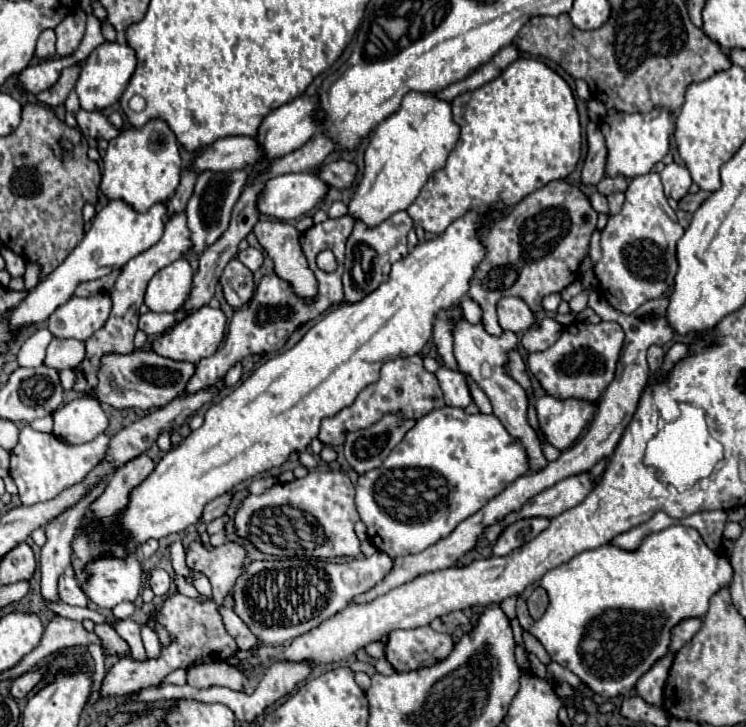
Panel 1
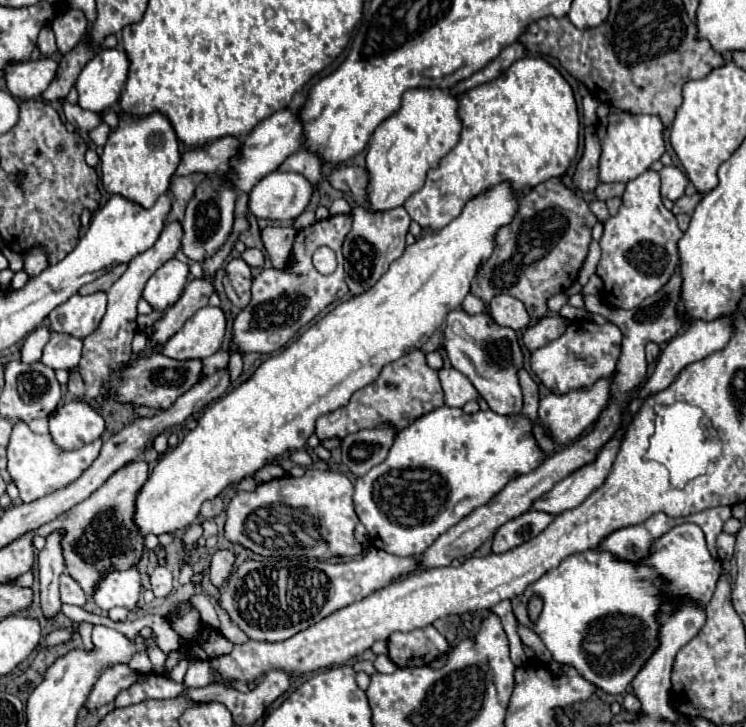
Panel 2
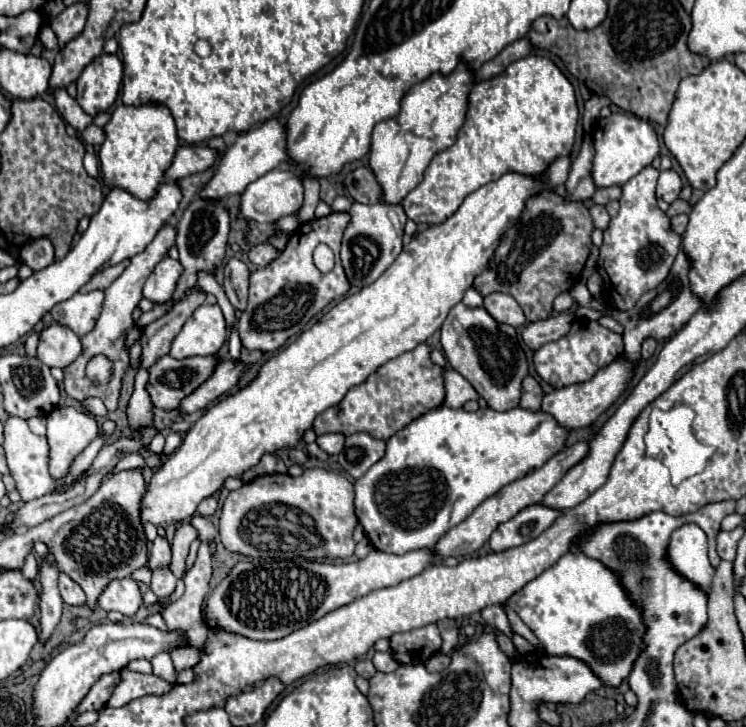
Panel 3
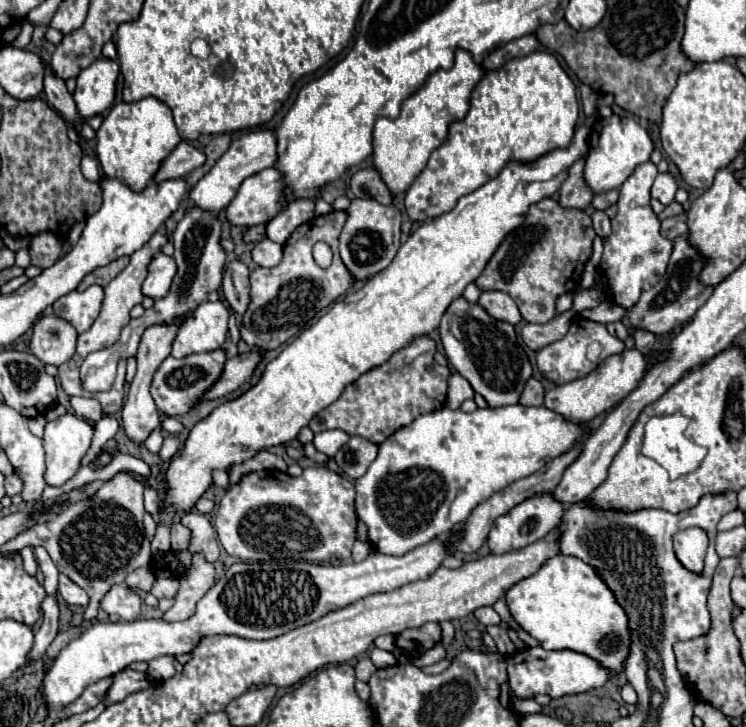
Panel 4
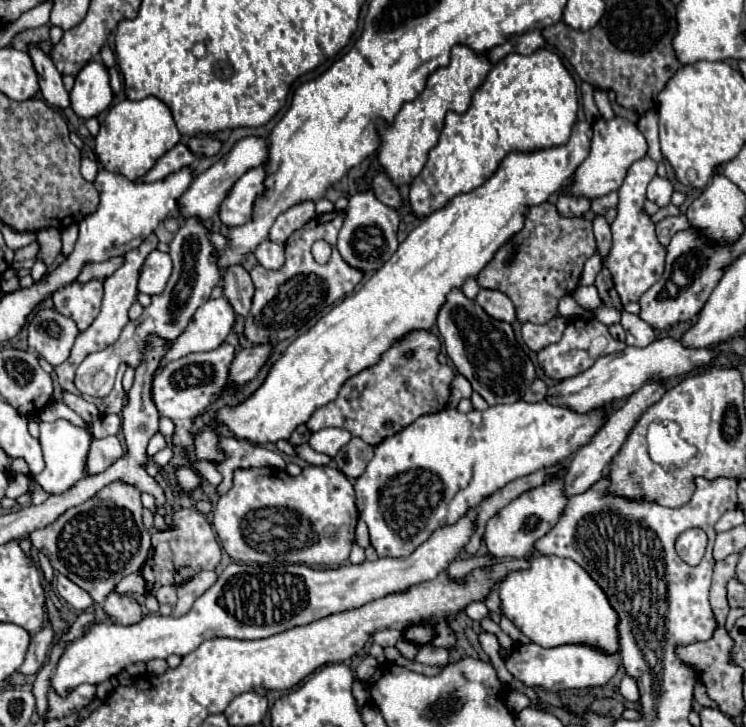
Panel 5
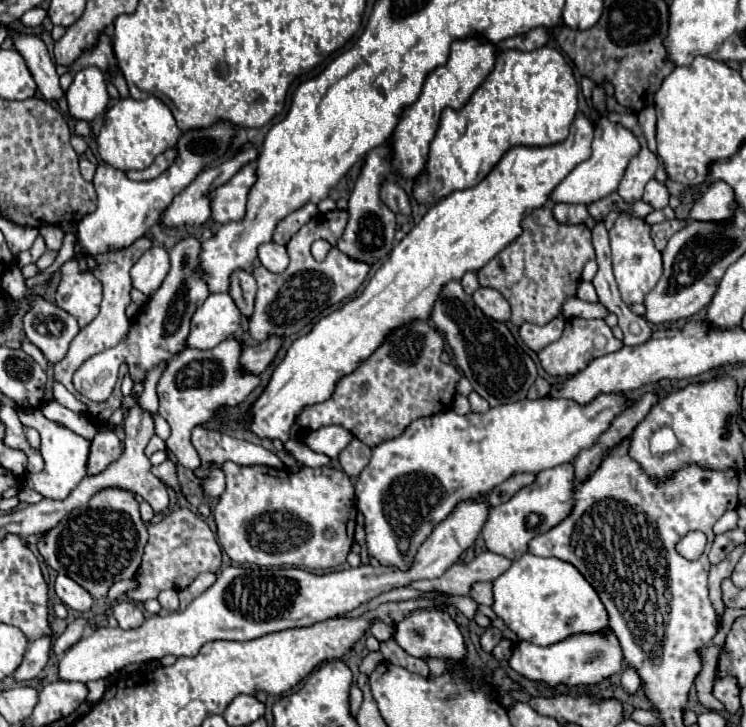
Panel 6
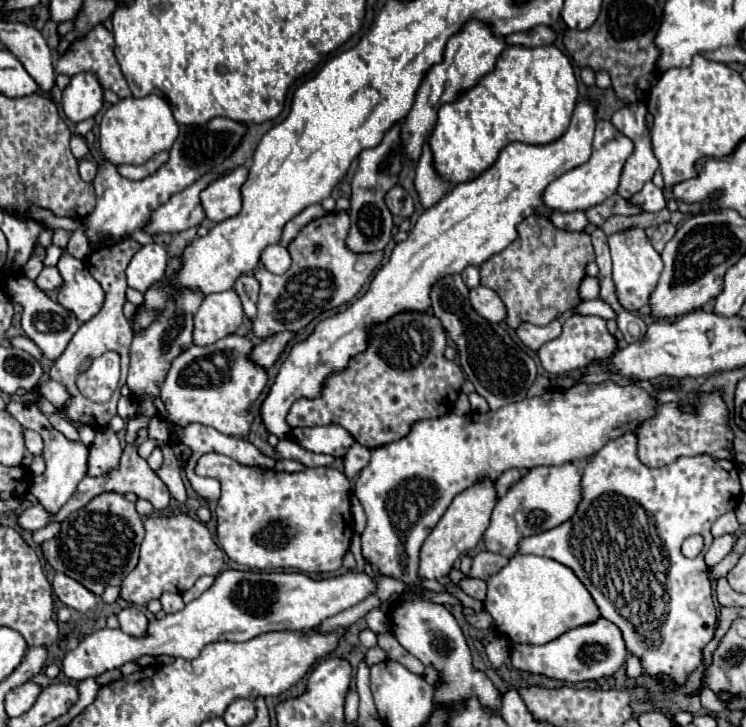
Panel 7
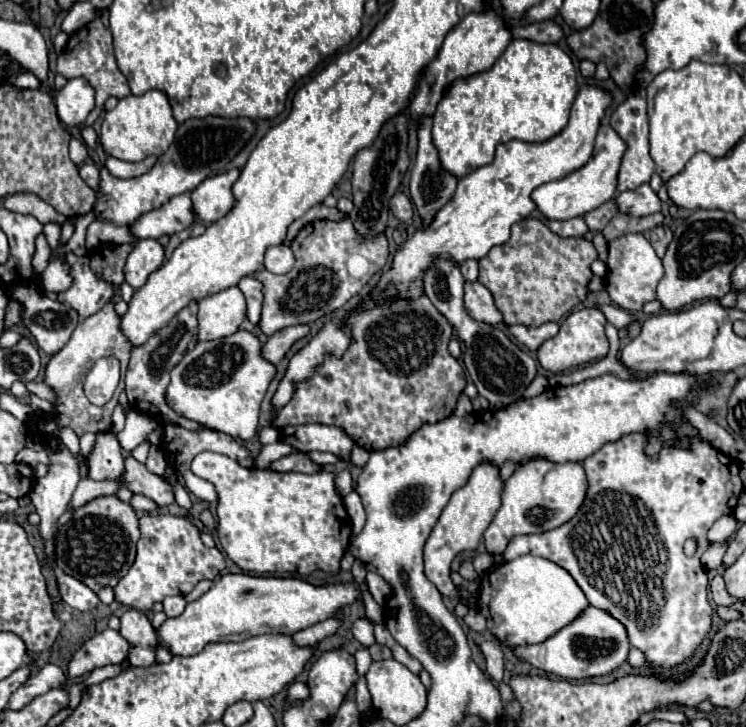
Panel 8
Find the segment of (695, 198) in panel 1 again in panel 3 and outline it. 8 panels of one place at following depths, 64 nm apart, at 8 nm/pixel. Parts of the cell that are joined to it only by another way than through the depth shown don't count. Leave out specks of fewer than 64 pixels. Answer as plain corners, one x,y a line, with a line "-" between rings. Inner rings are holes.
678,198
678,200
674,200
672,204
670,204
670,208
668,208
668,216
676,216
676,214
690,214
692,212
692,204
688,202
688,200
682,200
682,198

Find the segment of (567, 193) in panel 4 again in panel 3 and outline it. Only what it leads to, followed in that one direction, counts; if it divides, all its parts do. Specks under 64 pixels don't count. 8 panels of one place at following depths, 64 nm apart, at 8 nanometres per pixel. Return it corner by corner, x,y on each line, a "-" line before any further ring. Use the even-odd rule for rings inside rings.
588,132
582,142
582,150
570,168
570,176
566,180
566,190
572,200
588,200
592,198
596,184
592,180
592,160
594,160
594,142

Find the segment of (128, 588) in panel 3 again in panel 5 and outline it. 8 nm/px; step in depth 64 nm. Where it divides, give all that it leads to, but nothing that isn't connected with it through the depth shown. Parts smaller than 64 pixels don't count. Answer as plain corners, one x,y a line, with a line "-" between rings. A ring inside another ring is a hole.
112,590
104,604
102,604
104,612
108,616
114,616
118,624
136,624
142,620
142,612
140,612
140,604
134,596
126,596
126,594
120,594
116,590

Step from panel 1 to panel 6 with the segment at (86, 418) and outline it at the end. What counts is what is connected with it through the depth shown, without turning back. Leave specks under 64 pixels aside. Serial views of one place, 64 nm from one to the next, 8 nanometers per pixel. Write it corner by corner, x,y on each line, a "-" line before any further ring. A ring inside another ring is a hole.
18,410
18,416
24,426
36,428
40,432
40,440
42,440
40,452
46,462
46,468
42,472
26,476
26,486
40,492
44,498
56,498
56,500
66,498
66,494
70,494
70,490
74,490
74,486
78,486
78,482
86,476
90,442
84,436
70,430
68,426
64,426
62,422
50,422
48,418
42,416
40,410

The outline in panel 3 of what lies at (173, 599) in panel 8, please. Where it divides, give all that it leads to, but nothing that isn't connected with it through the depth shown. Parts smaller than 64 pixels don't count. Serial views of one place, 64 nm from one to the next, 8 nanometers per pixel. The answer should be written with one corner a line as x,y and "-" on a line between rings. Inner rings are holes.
156,568
152,572
152,582
150,582
150,590
158,596
158,598
166,598
174,592
176,588
176,576
172,574
170,568

